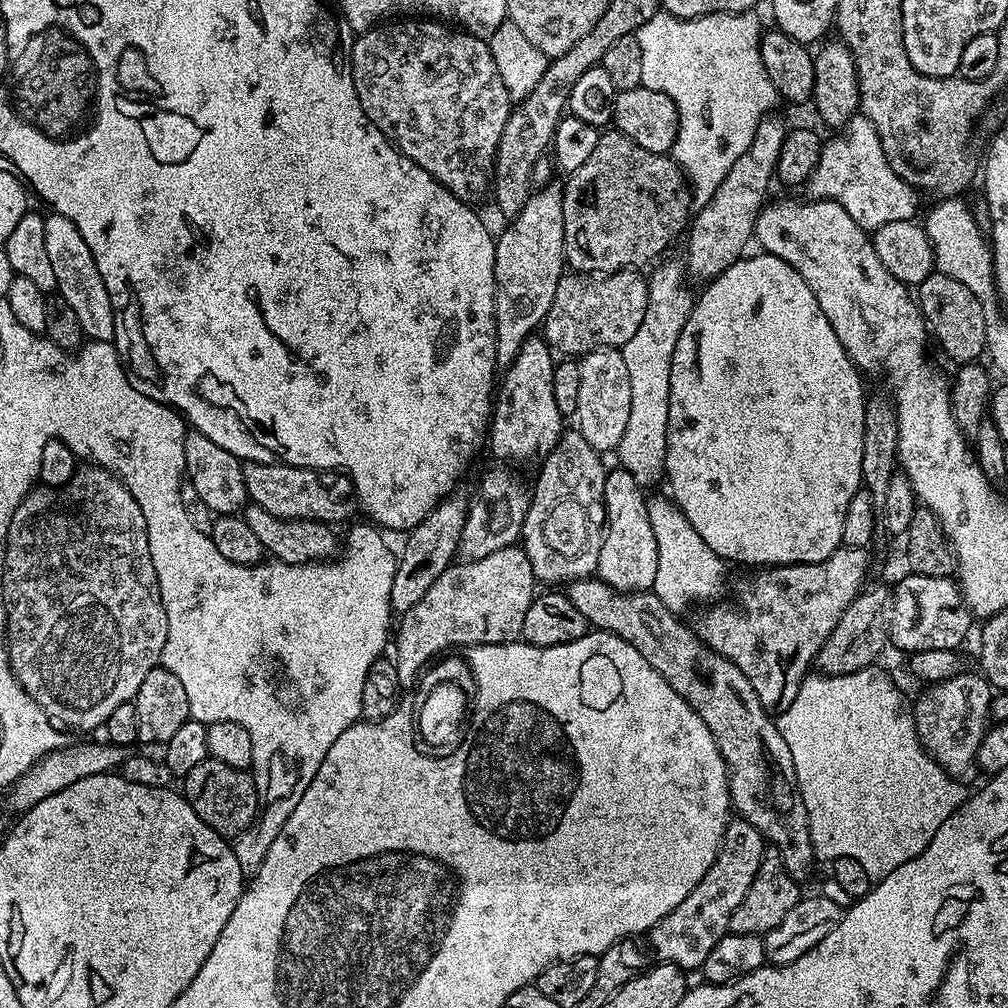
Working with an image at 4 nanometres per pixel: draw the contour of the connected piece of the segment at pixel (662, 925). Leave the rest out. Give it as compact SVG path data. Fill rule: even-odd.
M729 819L724 840L702 882L698 882L698 886L694 886L694 890L690 890L690 894L686 894L686 898L670 910L670 914L666 914L666 918L652 927L650 939L653 950L660 955L657 957L685 970L703 969L706 954L710 954L721 938L728 935L730 918L734 910L738 910L738 902L746 898L746 890L750 890L750 882L754 882L754 874L758 874L758 866L765 855L764 835L750 822Z

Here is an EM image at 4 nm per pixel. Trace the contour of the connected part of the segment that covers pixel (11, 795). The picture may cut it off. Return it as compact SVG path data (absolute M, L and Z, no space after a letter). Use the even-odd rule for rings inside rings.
M71 744L57 752L46 754L7 789L8 804L16 814L30 811L34 806L38 806L38 802L42 802L42 798L50 798L50 794L58 794L58 790L66 790L66 786L74 786L74 782L82 778L90 778L103 772L115 773L130 755L129 749L119 744Z

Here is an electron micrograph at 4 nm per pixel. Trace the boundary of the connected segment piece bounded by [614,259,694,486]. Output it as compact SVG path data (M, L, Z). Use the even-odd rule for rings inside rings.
M665 259L661 268L653 267L648 281L648 309L642 318L642 326L638 326L634 338L626 342L622 349L626 371L630 373L630 419L626 421L626 430L622 433L622 442L618 442L614 456L618 458L619 467L633 476L634 482L641 486L656 484L665 479L664 463L666 462L666 413L670 410L670 366L674 358L674 346L678 346L678 334L682 334L682 326L686 326L686 318L690 318L694 303L694 292L684 285L686 272L674 261Z

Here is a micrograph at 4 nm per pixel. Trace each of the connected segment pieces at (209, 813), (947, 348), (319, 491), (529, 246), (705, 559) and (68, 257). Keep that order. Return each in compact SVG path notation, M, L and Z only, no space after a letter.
M211 758L198 762L190 774L182 778L182 795L190 802L194 814L206 822L222 837L235 838L255 822L260 811L260 795L256 792L256 783L243 768L226 766L226 762L218 762Z
M935 270L919 284L918 292L920 313L924 315L931 339L940 343L941 350L953 360L953 365L979 361L988 346L986 330L990 316L984 313L987 312L986 305L974 298L974 294L970 294L962 282Z
M247 462L244 464L244 481L248 499L253 504L270 510L278 518L287 520L344 520L354 512L354 489L352 479L347 474L336 474L332 488L320 481L321 473L310 468L295 468L289 464L263 464Z
M551 182L537 188L518 215L511 217L501 236L495 237L494 278L496 279L496 367L509 368L522 342L543 325L554 302L554 290L566 275L564 262L564 190Z
M664 496L648 500L650 526L654 529L654 542L658 542L658 574L654 574L650 590L672 612L684 614L691 604L704 606L723 597L720 595L724 592L726 564L710 546L706 546L706 542L702 542L702 538L698 538L698 530L690 526L675 500Z
M55 214L47 217L46 255L50 257L50 266L54 269L55 291L62 298L66 298L66 302L70 302L70 307L74 309L74 314L78 314L78 322L85 337L89 341L111 341L116 331L110 294L106 294L106 282L102 282L102 274L98 274L96 259L94 254L90 254L90 246L86 246L86 238L78 234L78 226L74 226L70 218Z

